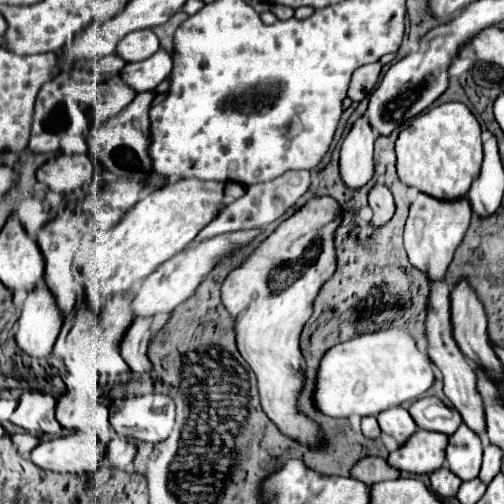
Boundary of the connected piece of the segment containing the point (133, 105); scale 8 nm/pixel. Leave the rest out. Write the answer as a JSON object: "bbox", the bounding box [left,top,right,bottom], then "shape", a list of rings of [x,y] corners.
{"bbox":[88,92,156,180],"shape":[[[140,92],[118,116],[98,124],[90,138],[88,148],[92,158],[102,164],[110,174],[118,178],[136,178],[136,180],[152,180],[154,166],[150,160],[150,106],[156,98],[156,92]]]}

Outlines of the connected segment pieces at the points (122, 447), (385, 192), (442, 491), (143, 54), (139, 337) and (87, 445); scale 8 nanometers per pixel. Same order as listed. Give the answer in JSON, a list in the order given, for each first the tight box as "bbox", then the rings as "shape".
[{"bbox":[106,438,136,468],"shape":[[[114,438],[111,447],[112,450],[109,450],[109,457],[106,458],[108,464],[115,468],[125,468],[127,465],[131,464],[136,455],[136,445],[133,440],[127,438]]]},{"bbox":[368,182,394,226],"shape":[[[376,182],[372,186],[372,190],[368,192],[368,204],[370,204],[372,212],[374,212],[374,216],[372,216],[372,224],[374,226],[386,224],[392,218],[392,214],[394,214],[392,192],[382,182]]]},{"bbox":[430,464,462,498],"shape":[[[444,464],[440,470],[436,470],[434,474],[430,474],[430,480],[432,480],[432,490],[442,496],[442,498],[452,498],[456,496],[462,480],[450,472],[450,468]]]},{"bbox":[116,28,160,62],"shape":[[[144,28],[124,36],[116,48],[116,54],[122,56],[126,62],[140,62],[152,56],[158,48],[160,48],[158,36],[150,28]]]},{"bbox":[120,318,152,374],"shape":[[[136,318],[128,328],[126,336],[122,338],[120,354],[128,362],[128,366],[138,374],[146,374],[152,368],[150,358],[146,356],[148,342],[152,336],[150,324],[152,324],[152,318]]]},{"bbox":[28,432,104,474],"shape":[[[76,432],[56,440],[42,440],[30,452],[28,460],[48,472],[86,474],[100,468],[104,460],[104,446],[94,434]]]}]

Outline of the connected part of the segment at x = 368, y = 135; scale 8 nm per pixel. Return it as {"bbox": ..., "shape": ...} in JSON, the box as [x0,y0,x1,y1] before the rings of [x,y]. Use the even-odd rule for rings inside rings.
{"bbox":[340,114,376,188],"shape":[[[366,114],[358,116],[340,148],[340,174],[346,186],[360,188],[370,180],[374,172],[374,162],[372,162],[374,140],[376,134],[370,128]]]}

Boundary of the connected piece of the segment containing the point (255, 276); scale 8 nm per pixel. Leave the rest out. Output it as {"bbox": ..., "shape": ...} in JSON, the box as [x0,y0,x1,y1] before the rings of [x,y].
{"bbox":[222,196,344,444],"shape":[[[312,196],[290,218],[280,222],[222,284],[222,302],[234,318],[238,350],[258,378],[264,412],[282,434],[302,444],[314,444],[318,428],[296,412],[296,396],[304,382],[300,334],[312,316],[320,288],[336,270],[334,234],[342,216],[344,210],[332,196]]]}

